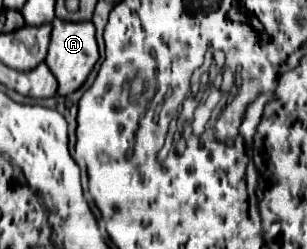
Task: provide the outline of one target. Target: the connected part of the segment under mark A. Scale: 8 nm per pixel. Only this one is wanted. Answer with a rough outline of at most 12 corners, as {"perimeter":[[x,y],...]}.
{"perimeter":[[54,18],[46,64],[58,94],[98,62],[93,22]]}

